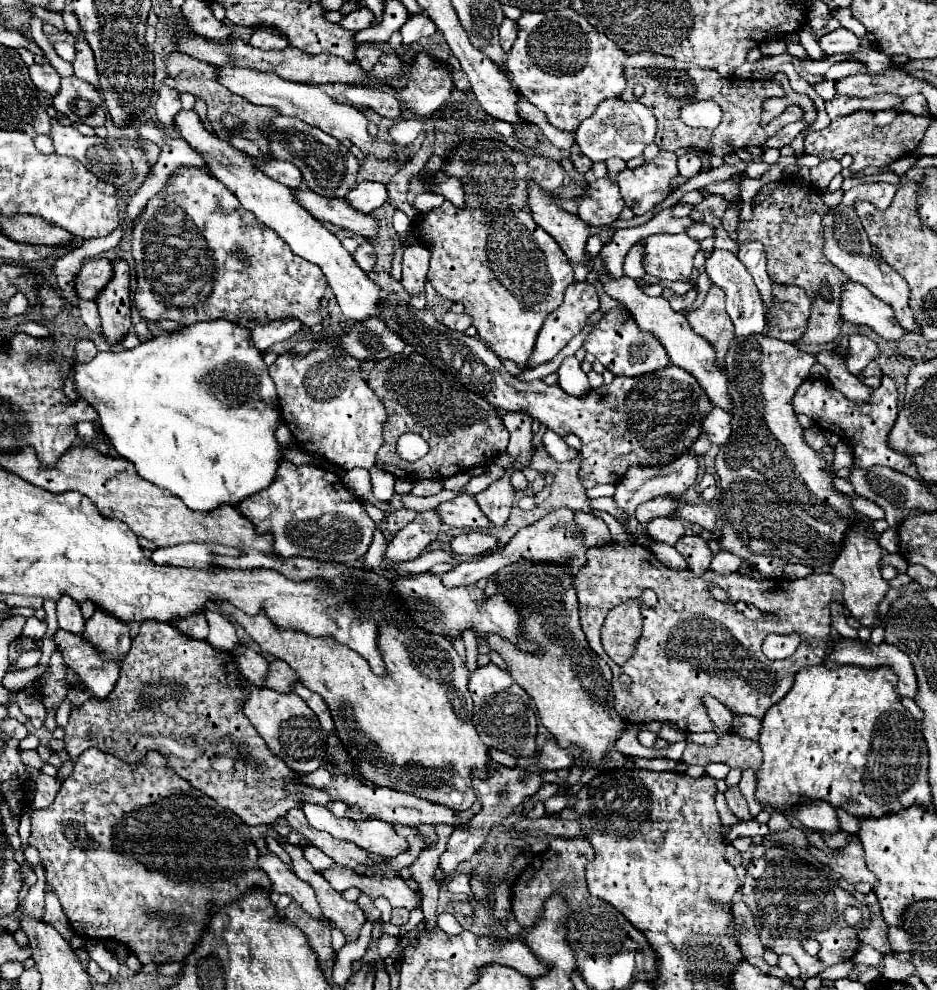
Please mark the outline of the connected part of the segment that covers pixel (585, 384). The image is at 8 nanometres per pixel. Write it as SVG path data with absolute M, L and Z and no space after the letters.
M567 356L567 358L561 362L557 374L559 374L559 386L561 386L567 394L577 396L577 398L581 398L581 396L585 398L585 396L589 394L589 390L591 390L589 380L587 380L585 372L581 370L581 364L579 364L579 360L577 360L575 356Z

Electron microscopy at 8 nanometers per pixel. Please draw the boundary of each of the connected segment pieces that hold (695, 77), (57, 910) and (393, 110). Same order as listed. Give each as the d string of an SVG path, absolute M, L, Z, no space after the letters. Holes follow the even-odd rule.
M641 52L631 54L627 58L627 90L621 94L621 98L633 98L635 86L643 88L643 94L637 96L657 118L657 136L655 144L661 150L679 150L685 146L697 146L709 154L715 156L727 156L731 152L737 152L739 148L749 146L761 146L769 136L779 132L785 124L795 122L803 118L803 108L791 104L785 108L783 114L773 118L765 128L761 126L763 116L763 102L771 96L781 98L783 90L773 80L741 80L741 78L721 78L711 68L699 68L699 66L685 66L683 62L675 62L673 58ZM697 100L715 100L723 108L723 120L715 130L707 128L691 128L679 118L679 110Z
M54 892L45 893L43 920L51 923L65 939L71 939L72 933L69 930L72 930L72 928L67 923L60 901Z
M347 86L343 92L345 100L349 104L365 104L369 108L373 108L377 114L387 116L387 118L395 118L399 116L401 110L401 102L397 100L395 94L383 90L381 86Z

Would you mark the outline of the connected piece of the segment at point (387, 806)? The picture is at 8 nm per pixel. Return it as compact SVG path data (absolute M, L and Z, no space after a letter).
M319 768L311 774L297 774L295 776L297 782L307 784L315 790L323 790L329 794L331 802L341 800L347 806L359 806L359 810L363 810L363 814L371 816L371 818L379 818L383 822L389 824L405 824L405 826L419 826L419 824L451 824L451 826L461 826L465 822L457 820L453 816L453 810L429 800L421 800L415 794L407 794L407 792L397 792L391 788L381 788L381 786L367 786L363 782L359 782L357 778L349 776L349 774L331 774L327 768Z

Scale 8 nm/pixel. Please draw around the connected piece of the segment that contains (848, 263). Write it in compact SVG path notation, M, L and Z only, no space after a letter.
M873 182L873 184L861 184L861 186L855 186L851 190L847 190L843 194L843 200L837 208L831 208L825 216L823 216L823 254L825 258L837 266L849 280L853 282L859 282L863 284L865 288L869 288L879 300L887 302L889 306L893 306L893 312L895 312L895 318L899 320L899 324L905 328L905 330L911 330L911 332L919 332L919 326L915 324L915 318L909 310L909 286L907 282L903 282L903 278L891 270L889 266L883 266L883 260L877 260L873 258L871 254L871 244L867 240L867 234L859 222L859 216L855 214L855 202L857 200L867 200L871 204L875 204L879 210L885 210L895 192L897 192L899 186L895 184L885 184L885 182Z

